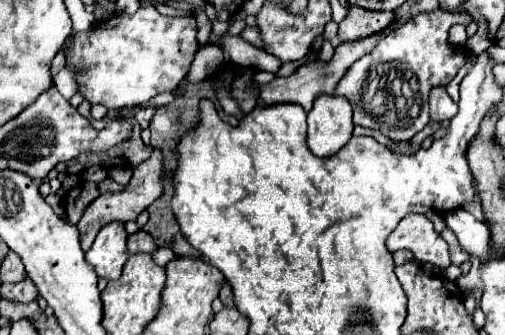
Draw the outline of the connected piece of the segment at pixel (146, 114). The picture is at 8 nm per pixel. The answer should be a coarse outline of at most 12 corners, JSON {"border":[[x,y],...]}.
{"border":[[156,107],[138,109],[134,119],[142,129],[150,125]]}

